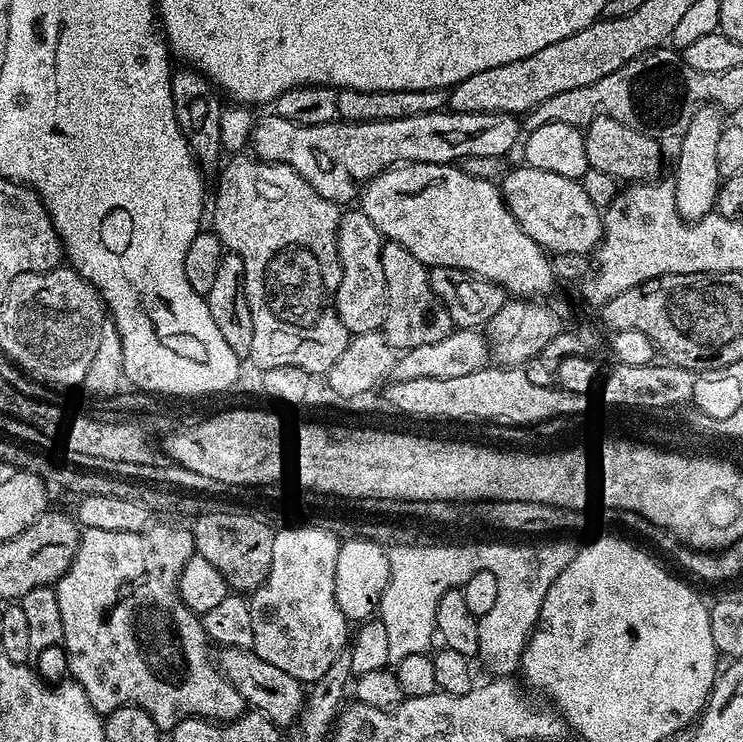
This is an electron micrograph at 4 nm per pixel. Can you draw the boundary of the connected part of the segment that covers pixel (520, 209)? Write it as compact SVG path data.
M519 167L505 172L498 187L504 197L504 205L514 214L522 230L526 230L526 234L530 234L530 238L549 253L591 253L600 243L604 225L601 209L596 209L583 183L562 178L562 174L550 174L550 170Z

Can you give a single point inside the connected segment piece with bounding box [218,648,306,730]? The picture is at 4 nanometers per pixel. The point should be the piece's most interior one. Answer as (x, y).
(265, 689)

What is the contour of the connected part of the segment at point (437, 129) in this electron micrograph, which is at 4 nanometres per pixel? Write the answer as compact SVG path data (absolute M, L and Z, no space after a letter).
M441 110L430 114L418 114L418 118L394 118L382 122L333 122L318 126L298 126L286 122L286 118L269 114L255 121L252 126L250 152L258 160L269 160L275 164L289 164L295 172L322 198L337 206L344 206L347 200L354 201L362 186L390 168L402 164L450 164L470 154L494 154L507 157L512 147L521 139L520 124L511 112L453 112Z

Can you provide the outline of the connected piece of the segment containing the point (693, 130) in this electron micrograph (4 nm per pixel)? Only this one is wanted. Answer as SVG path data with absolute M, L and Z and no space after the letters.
M705 106L697 110L694 118L690 118L690 126L686 126L684 135L679 137L680 153L676 156L676 209L686 221L701 220L703 216L713 215L716 206L716 195L720 193L722 177L718 170L716 150L718 138L725 128L725 121L720 121L721 109Z

